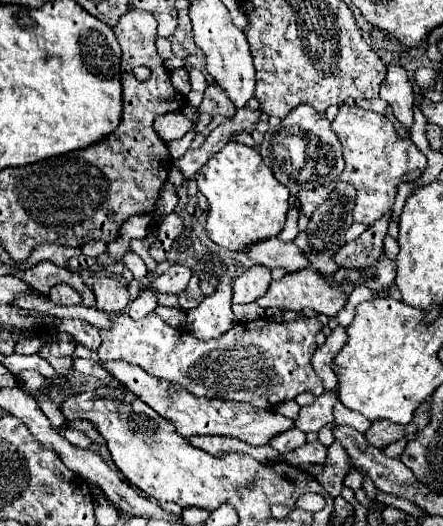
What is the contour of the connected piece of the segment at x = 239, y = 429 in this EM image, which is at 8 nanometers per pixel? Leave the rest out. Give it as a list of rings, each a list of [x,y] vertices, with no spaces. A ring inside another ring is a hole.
[[[108,361],[100,363],[110,375],[114,375],[118,381],[122,381],[136,397],[140,397],[146,405],[150,405],[158,415],[164,419],[170,419],[174,429],[184,435],[222,435],[222,437],[234,437],[250,445],[266,445],[274,435],[294,427],[294,421],[280,415],[278,411],[270,409],[254,409],[250,403],[236,403],[236,401],[220,401],[220,399],[202,399],[192,397],[188,391],[184,391],[180,385],[166,383],[162,379],[156,379],[142,371],[140,367],[134,367],[124,361]]]

